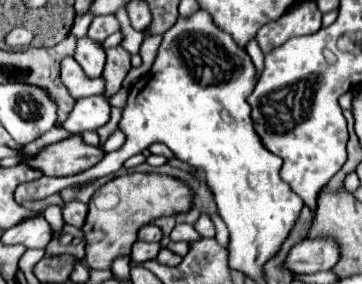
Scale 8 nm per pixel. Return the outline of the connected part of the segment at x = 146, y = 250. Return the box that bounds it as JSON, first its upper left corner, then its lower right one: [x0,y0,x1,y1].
[132,241,160,263]

